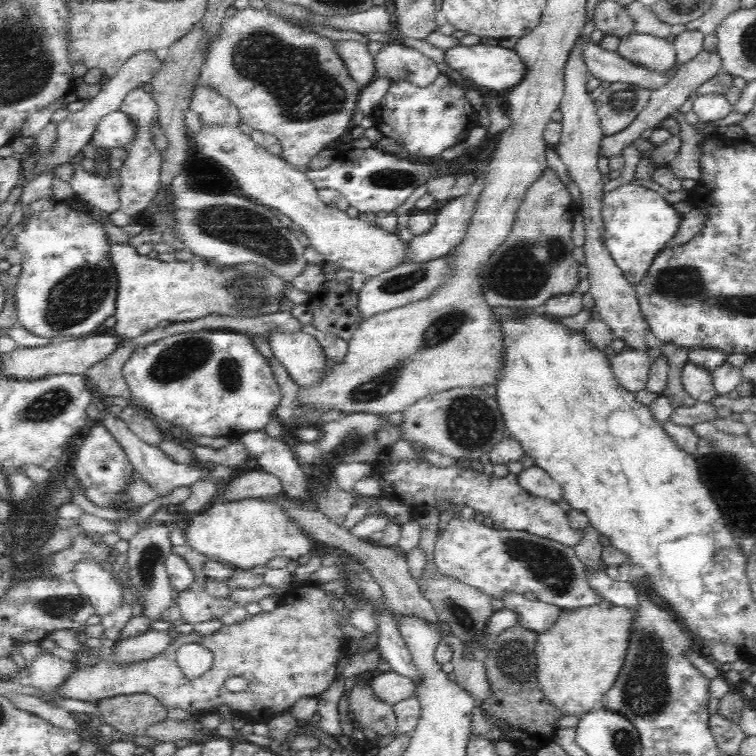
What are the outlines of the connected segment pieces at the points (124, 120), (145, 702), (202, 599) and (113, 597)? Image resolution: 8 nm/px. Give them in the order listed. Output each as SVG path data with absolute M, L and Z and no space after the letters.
M120 110L100 119L92 133L90 142L88 142L100 154L99 158L94 158L98 177L102 177L102 179L112 178L107 175L110 170L107 161L110 157L108 151L111 148L124 148L129 142L132 142L134 135L135 128L134 124L131 123L131 118Z
M130 694L120 695L112 698L103 698L93 702L99 714L98 723L109 724L118 730L121 734L130 734L130 736L144 736L148 726L162 722L167 718L168 709L162 706L162 703L151 694Z
M180 592L177 605L181 617L186 622L194 625L206 620L218 620L222 614L226 614L236 604L229 596L216 598L206 592Z
M82 559L73 570L71 580L94 607L100 618L122 606L122 586L115 572L106 571L92 559Z

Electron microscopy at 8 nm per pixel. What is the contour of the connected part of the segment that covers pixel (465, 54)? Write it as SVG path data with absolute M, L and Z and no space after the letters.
M478 43L472 46L456 45L444 52L444 62L450 70L460 72L464 78L474 82L474 86L482 86L488 90L506 90L515 87L525 75L525 66L514 49L499 45Z

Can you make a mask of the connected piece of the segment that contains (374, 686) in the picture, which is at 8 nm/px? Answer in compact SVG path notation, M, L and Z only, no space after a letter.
M390 671L380 673L369 682L373 695L387 705L395 705L415 695L415 684L406 676Z

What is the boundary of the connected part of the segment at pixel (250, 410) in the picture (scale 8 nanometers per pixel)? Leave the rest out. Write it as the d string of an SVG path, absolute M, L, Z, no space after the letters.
M204 330L204 332L176 334L162 338L149 346L140 347L126 361L126 365L123 367L123 376L130 393L132 393L131 396L134 400L140 402L140 406L148 408L154 416L158 416L158 418L166 420L166 422L181 426L192 437L228 437L228 439L234 439L240 437L245 432L264 429L266 424L268 424L268 420L273 417L273 412L281 401L281 389L274 379L272 368L268 365L267 359L256 350L248 336L230 330Z

